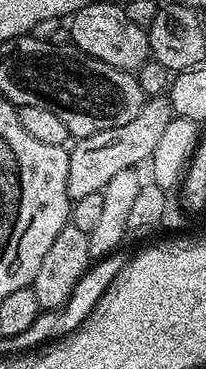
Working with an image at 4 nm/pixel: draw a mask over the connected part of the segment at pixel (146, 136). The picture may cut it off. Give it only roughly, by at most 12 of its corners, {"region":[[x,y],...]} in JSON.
{"region":[[167,96],[130,123],[81,137],[68,154],[72,201],[151,158],[172,121]]}

